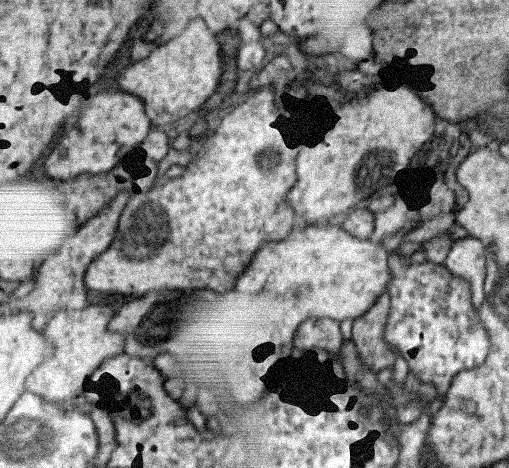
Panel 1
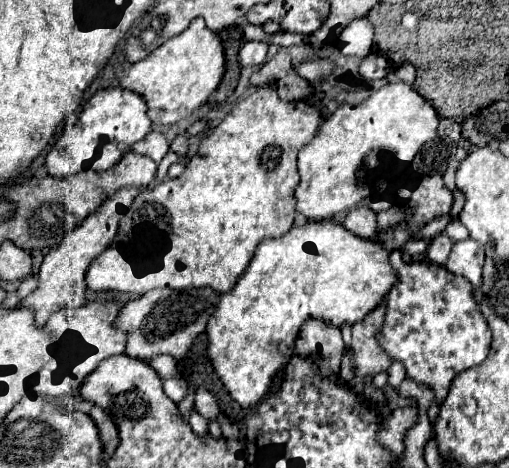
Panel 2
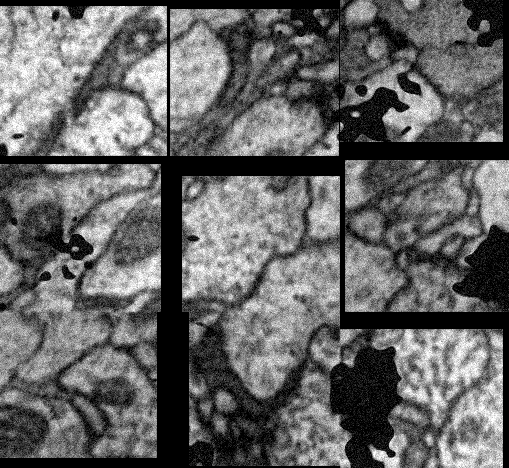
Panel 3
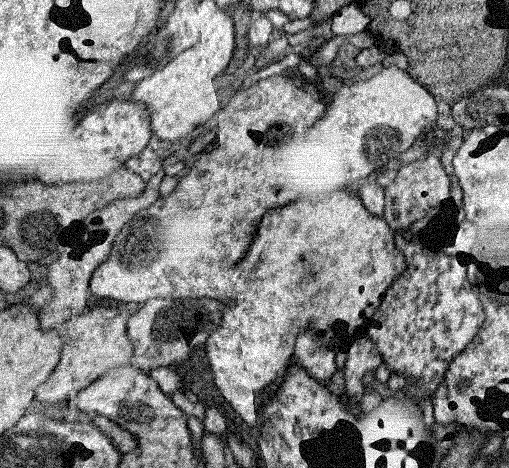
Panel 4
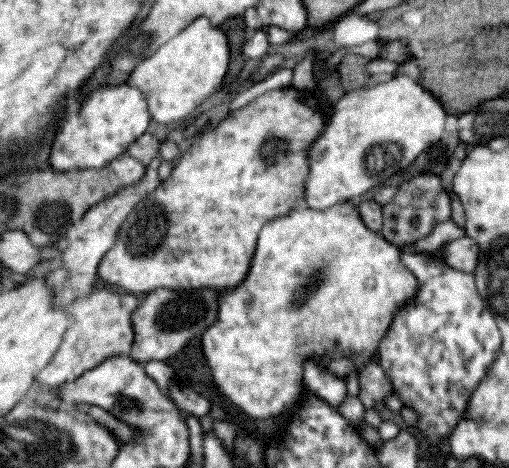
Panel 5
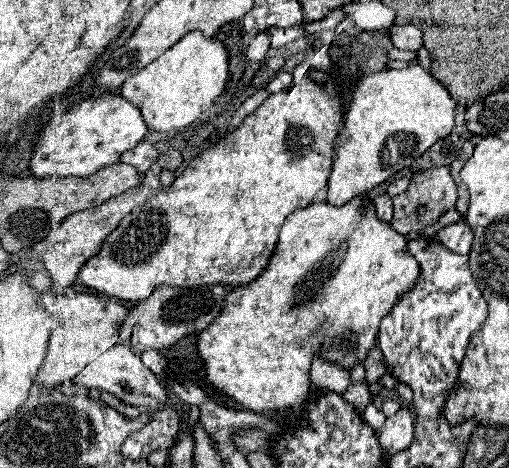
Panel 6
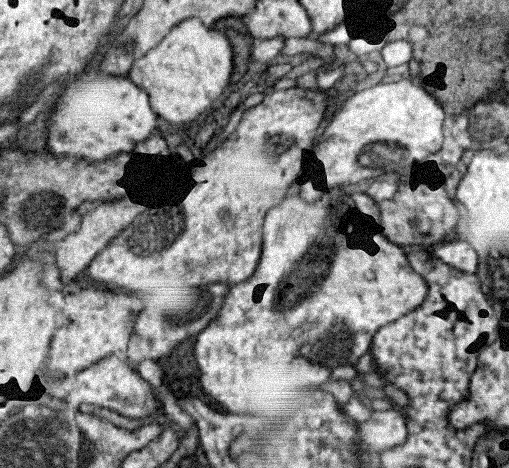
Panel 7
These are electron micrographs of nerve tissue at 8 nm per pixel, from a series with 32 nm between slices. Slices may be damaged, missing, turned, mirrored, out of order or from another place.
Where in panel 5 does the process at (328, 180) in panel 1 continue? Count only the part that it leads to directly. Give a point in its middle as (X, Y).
(377, 129)

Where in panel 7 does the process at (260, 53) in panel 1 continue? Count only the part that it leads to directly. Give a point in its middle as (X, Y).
(268, 50)

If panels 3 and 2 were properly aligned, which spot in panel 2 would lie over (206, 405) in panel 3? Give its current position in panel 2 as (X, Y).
(185, 410)

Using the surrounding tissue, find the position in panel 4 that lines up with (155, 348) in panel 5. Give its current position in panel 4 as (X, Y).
(156, 355)

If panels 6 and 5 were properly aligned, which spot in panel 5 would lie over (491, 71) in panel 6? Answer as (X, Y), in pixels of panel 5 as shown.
(485, 77)

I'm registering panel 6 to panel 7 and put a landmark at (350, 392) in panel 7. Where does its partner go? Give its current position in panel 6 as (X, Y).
(366, 400)

